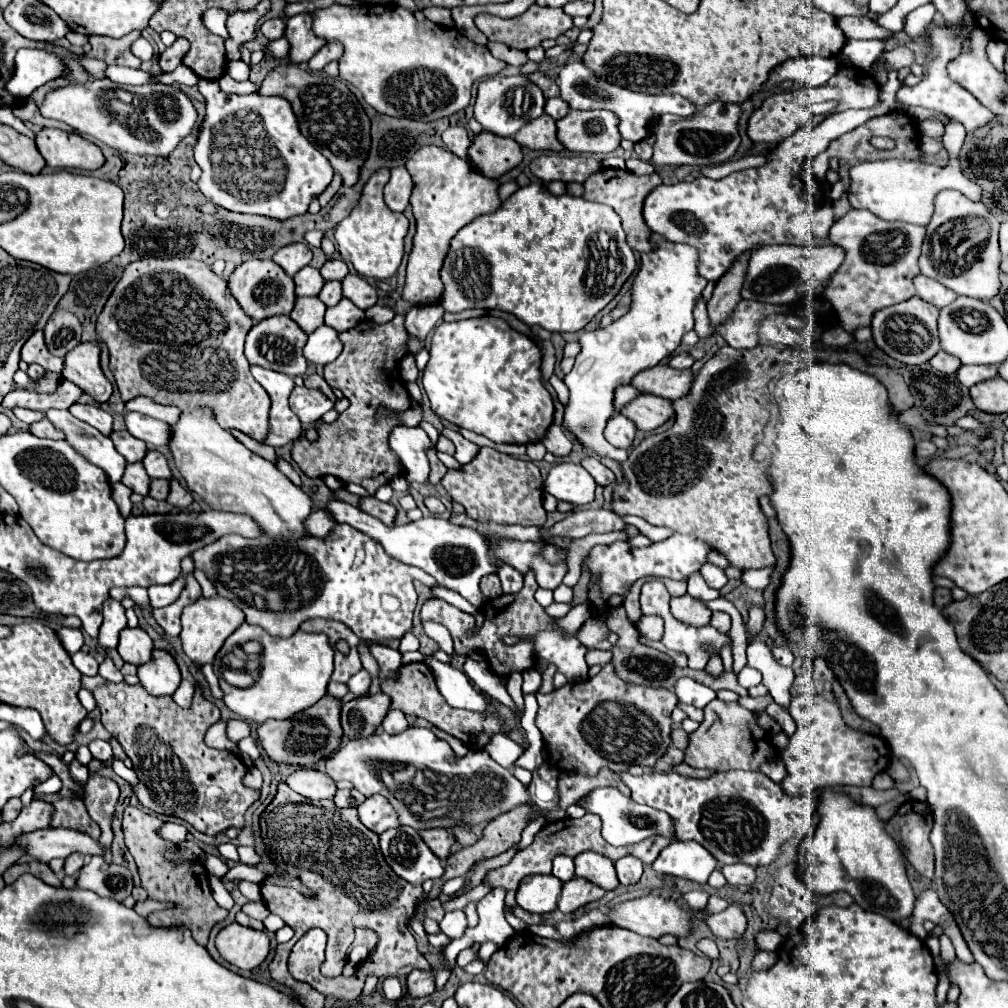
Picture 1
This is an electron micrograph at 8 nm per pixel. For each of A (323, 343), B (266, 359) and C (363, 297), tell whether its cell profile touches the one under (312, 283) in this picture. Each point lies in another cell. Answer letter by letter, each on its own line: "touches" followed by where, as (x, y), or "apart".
A: apart
B: apart
C: apart

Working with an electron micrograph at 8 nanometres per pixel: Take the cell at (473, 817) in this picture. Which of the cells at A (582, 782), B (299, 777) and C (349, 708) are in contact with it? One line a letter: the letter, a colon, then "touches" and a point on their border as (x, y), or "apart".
A: touches (557, 794)
B: touches (330, 777)
C: touches (365, 737)

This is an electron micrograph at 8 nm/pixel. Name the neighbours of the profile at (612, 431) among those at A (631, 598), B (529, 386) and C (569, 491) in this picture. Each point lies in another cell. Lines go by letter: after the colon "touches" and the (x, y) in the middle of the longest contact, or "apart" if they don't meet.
A: apart
B: apart
C: apart

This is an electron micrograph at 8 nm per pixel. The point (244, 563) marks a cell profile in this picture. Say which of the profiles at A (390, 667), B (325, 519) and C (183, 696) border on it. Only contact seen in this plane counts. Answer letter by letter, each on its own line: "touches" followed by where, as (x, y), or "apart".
A: touches (374, 640)
B: touches (326, 535)
C: apart

